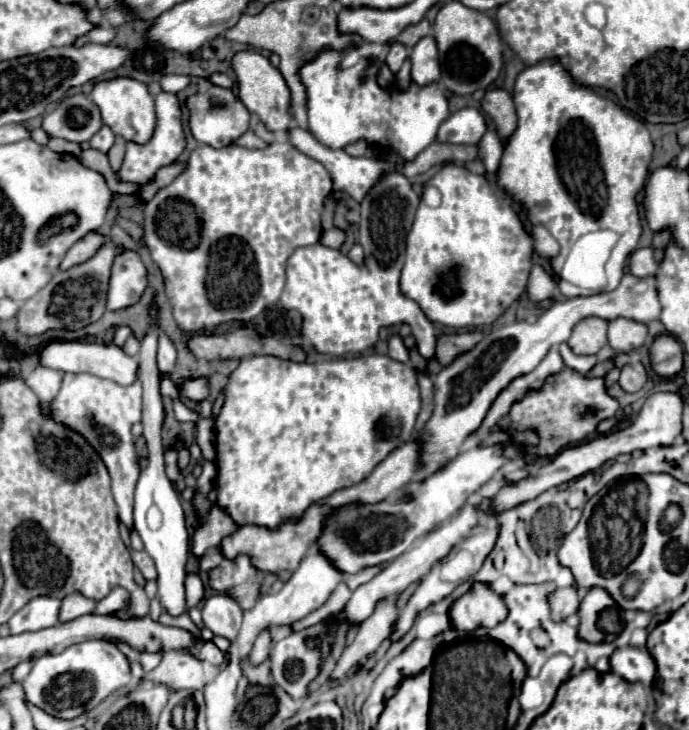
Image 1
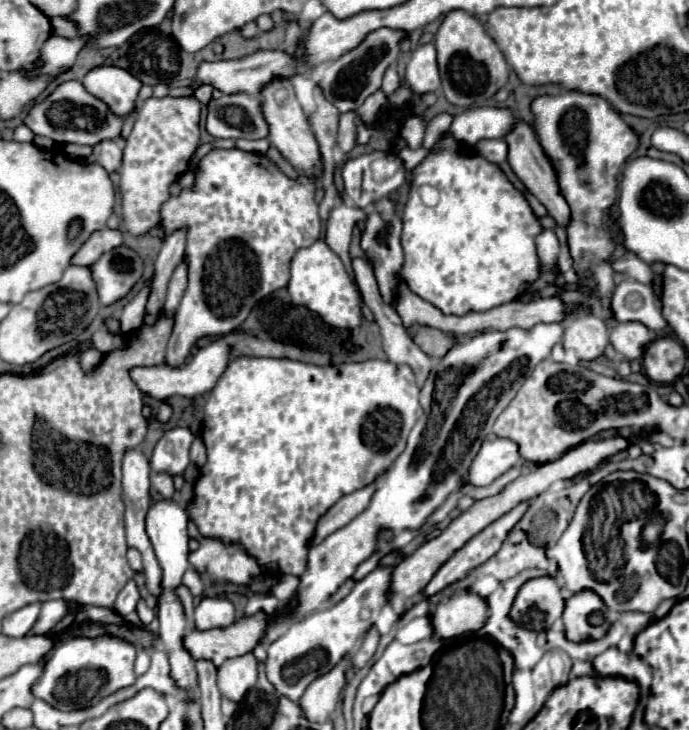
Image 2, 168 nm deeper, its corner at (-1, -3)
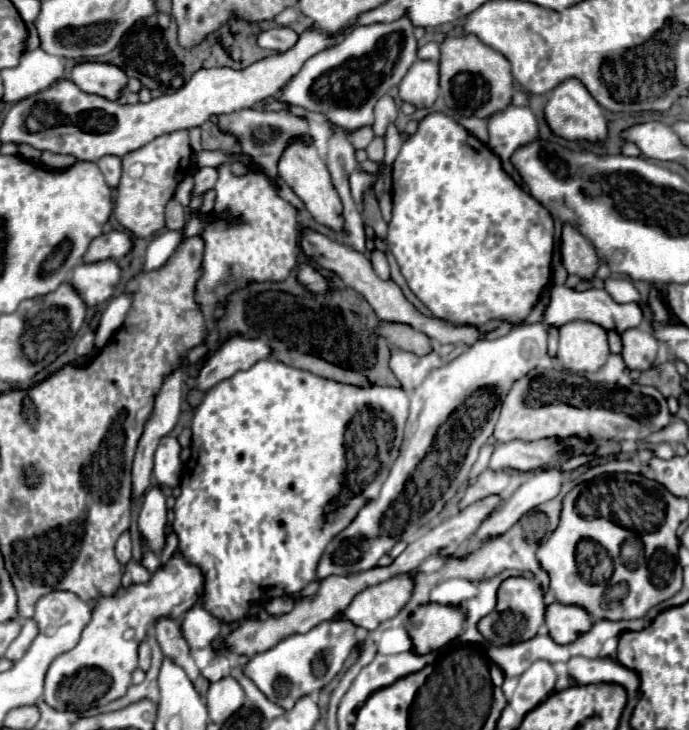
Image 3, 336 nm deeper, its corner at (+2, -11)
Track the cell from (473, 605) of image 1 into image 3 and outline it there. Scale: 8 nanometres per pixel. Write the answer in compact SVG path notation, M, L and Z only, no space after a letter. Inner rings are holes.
M424 604L412 612L406 624L406 632L412 640L416 654L428 654L446 646L462 630L464 616L456 606Z

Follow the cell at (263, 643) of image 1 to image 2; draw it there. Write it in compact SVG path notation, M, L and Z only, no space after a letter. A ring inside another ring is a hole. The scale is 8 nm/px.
M253 652L239 656L237 660L225 660L219 670L219 688L223 696L239 702L243 694L255 686L259 674L257 668L259 660L253 656Z

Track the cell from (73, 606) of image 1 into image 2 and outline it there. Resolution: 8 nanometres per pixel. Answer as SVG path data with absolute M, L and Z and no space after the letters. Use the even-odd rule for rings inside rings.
M65 600L45 602L41 608L41 616L29 634L47 634L53 626L57 626L65 616L69 616L69 604Z

